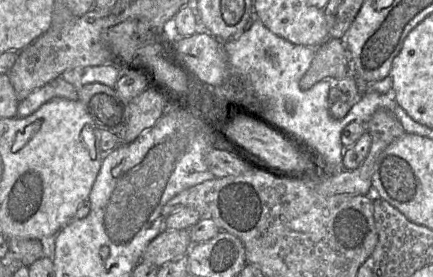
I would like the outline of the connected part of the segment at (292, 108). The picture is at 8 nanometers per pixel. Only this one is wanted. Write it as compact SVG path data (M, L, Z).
M256 21L252 27L237 38L223 41L229 63L229 77L220 85L211 86L210 91L221 100L232 100L259 111L264 116L282 126L312 154L314 175L307 178L316 182L343 168L343 153L346 147L341 142L343 129L351 122L367 123L380 108L394 113L395 101L391 94L369 91L351 107L342 119L335 119L329 112L328 93L334 81L324 78L308 90L302 90L299 82L308 71L316 53L315 47L291 43L272 33L262 21Z

